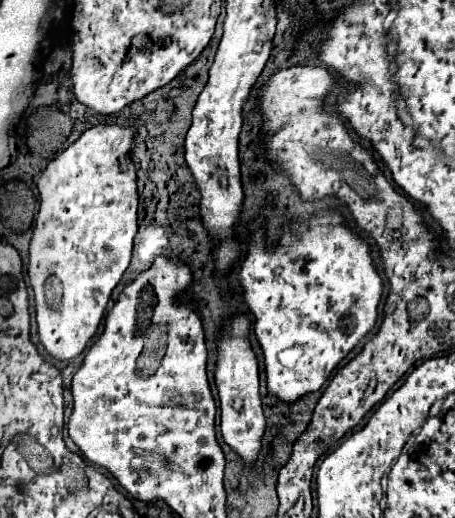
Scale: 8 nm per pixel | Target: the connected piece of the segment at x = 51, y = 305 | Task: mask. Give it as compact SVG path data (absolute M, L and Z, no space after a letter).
M94 124L74 144L62 150L38 180L40 212L30 242L28 276L36 294L36 320L40 342L58 360L76 358L96 334L112 290L126 272L132 256L132 240L138 230L136 166L130 158L134 130L118 124Z

